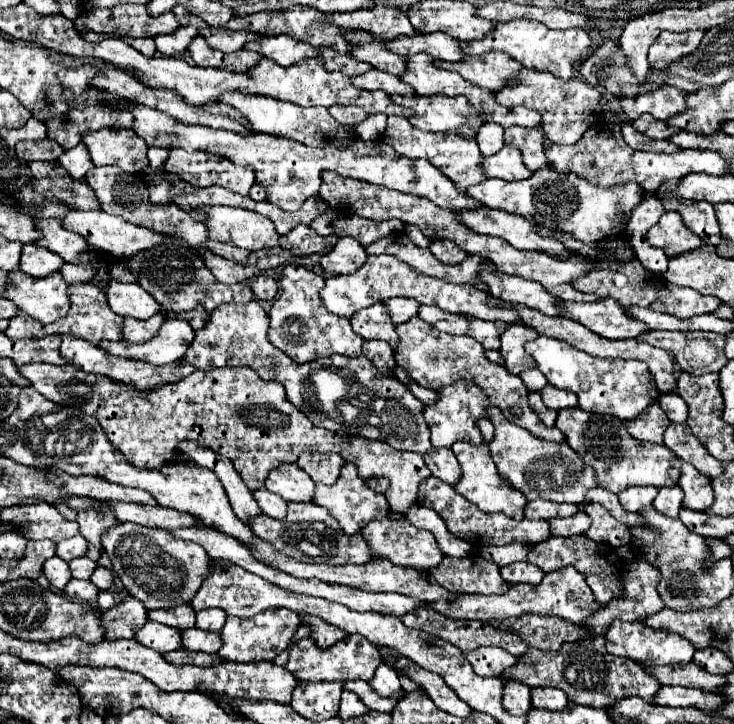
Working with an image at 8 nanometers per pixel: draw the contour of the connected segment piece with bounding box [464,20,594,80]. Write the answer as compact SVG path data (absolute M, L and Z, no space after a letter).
M512 20L504 24L496 24L492 32L484 40L472 40L464 42L464 54L474 56L474 54L486 54L486 52L506 52L510 54L516 62L520 62L526 68L540 70L540 72L550 72L562 80L568 80L578 74L578 66L582 60L586 60L592 54L592 40L586 30L582 28L570 28L570 30L550 30L540 22L534 20Z

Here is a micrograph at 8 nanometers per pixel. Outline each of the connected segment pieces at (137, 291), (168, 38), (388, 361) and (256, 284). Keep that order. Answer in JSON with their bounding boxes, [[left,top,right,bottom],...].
[[106,280,162,320],[154,26,196,56],[362,340,394,378],[250,274,278,300]]

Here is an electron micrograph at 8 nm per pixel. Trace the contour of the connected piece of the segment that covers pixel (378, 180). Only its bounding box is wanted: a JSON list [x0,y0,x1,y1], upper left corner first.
[132,104,482,212]

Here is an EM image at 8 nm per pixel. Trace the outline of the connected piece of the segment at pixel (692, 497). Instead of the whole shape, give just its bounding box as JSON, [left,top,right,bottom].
[672,458,714,510]

